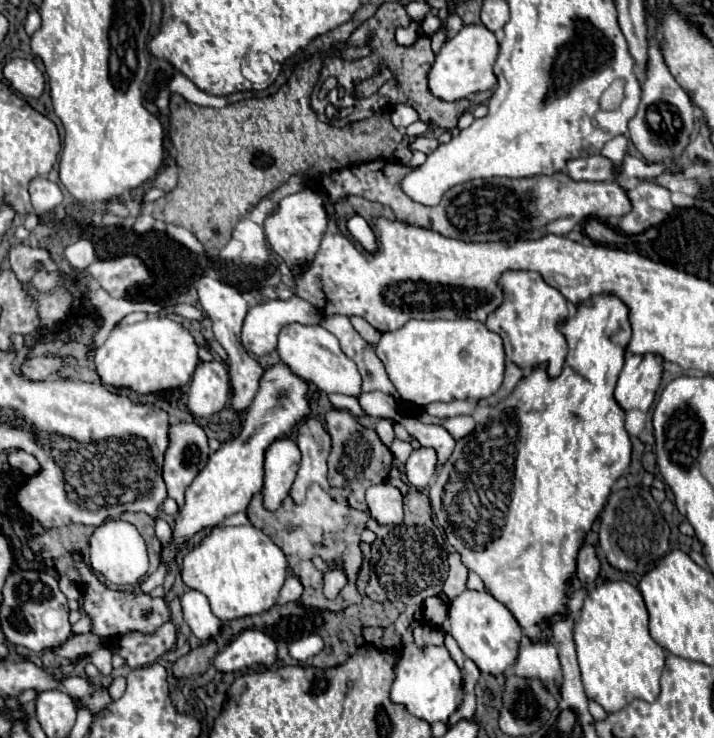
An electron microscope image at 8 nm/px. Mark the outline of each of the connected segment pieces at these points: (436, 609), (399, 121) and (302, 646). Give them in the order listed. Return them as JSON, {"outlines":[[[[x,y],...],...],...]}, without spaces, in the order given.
{"outlines":[[[[426,598],[424,600],[424,618],[434,626],[444,626],[448,620],[448,604],[440,598]]],[[[406,106],[406,108],[394,108],[392,110],[392,124],[396,128],[406,128],[408,124],[412,124],[416,120],[420,120],[418,112],[414,108],[410,108],[410,106]]],[[[310,634],[310,636],[300,638],[300,640],[296,640],[296,642],[290,644],[290,656],[294,660],[306,664],[306,662],[312,660],[312,656],[316,656],[322,650],[322,646],[324,646],[322,638],[316,636],[316,634]]]]}

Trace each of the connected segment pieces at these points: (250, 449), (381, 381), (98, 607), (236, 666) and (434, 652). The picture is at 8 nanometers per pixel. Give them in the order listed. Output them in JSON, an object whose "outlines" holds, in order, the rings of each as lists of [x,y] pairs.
{"outlines":[[[[282,360],[276,362],[274,366],[264,368],[264,374],[260,378],[260,386],[258,392],[252,398],[252,404],[248,406],[246,412],[246,420],[244,426],[240,430],[240,434],[228,442],[222,444],[220,450],[216,450],[206,468],[196,476],[196,480],[190,484],[190,488],[186,490],[186,504],[180,508],[180,516],[176,518],[176,528],[174,528],[174,538],[170,544],[166,544],[162,548],[162,560],[166,560],[168,564],[174,560],[176,556],[176,546],[186,544],[194,534],[198,534],[200,530],[208,530],[214,528],[218,524],[224,522],[226,516],[232,516],[236,512],[244,512],[250,498],[262,490],[262,470],[264,470],[264,452],[268,450],[268,446],[280,438],[290,438],[294,426],[298,426],[300,422],[304,422],[310,416],[310,388],[308,382],[302,380],[298,374],[294,374],[290,370],[290,366],[286,366]]],[[[340,314],[326,316],[326,318],[322,318],[320,324],[338,338],[342,352],[356,362],[358,372],[362,376],[362,392],[380,390],[380,392],[394,396],[394,386],[390,384],[390,378],[386,376],[384,364],[374,352],[374,346],[368,344],[354,330],[354,326],[350,324],[350,320],[346,316],[340,316]]],[[[72,552],[72,560],[76,564],[78,574],[82,576],[82,598],[84,598],[82,608],[84,608],[84,612],[90,618],[90,630],[92,630],[92,634],[102,636],[106,640],[118,640],[116,636],[126,636],[130,632],[154,634],[164,622],[170,620],[170,608],[166,606],[164,598],[152,598],[150,594],[110,590],[90,570],[90,566],[84,562],[84,556],[80,552]]],[[[244,630],[234,638],[222,652],[212,660],[214,668],[220,672],[236,672],[252,664],[274,664],[276,644],[260,630]]],[[[408,644],[402,648],[402,660],[396,668],[396,680],[392,684],[390,690],[390,698],[396,704],[404,704],[408,708],[410,714],[414,714],[416,718],[422,718],[426,722],[446,722],[450,714],[454,714],[458,710],[458,706],[462,704],[464,698],[464,690],[460,688],[460,680],[462,680],[462,672],[458,670],[458,666],[454,664],[454,660],[450,658],[446,646],[430,646],[430,648],[416,648],[416,644]]]]}

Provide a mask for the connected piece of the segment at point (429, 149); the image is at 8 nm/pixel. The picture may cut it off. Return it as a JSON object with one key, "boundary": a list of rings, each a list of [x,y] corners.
{"boundary":[[[422,136],[415,138],[415,140],[410,144],[410,151],[414,152],[416,150],[422,151],[425,154],[432,153],[439,146],[437,139],[428,136]]]}

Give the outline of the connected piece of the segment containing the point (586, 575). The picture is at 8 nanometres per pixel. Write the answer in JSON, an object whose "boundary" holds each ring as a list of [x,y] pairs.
{"boundary":[[[584,546],[576,560],[576,576],[582,584],[594,584],[598,580],[600,562],[596,558],[594,546]]]}

